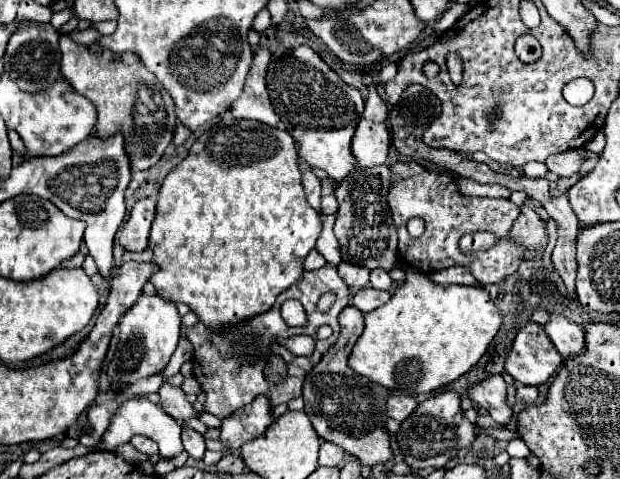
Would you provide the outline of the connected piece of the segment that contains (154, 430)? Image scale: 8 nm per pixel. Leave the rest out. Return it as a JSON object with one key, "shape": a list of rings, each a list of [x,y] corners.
{"shape":[[[130,398],[130,400],[126,400],[126,402],[116,410],[110,428],[102,434],[102,438],[100,438],[100,442],[98,442],[96,448],[100,448],[100,450],[102,450],[102,448],[104,448],[104,450],[114,450],[114,448],[118,448],[120,444],[130,442],[132,436],[142,434],[142,436],[148,436],[148,438],[152,438],[152,440],[158,442],[158,446],[160,446],[160,456],[162,456],[162,458],[176,458],[178,454],[184,452],[184,446],[182,446],[182,440],[180,440],[180,430],[182,430],[182,426],[178,426],[178,422],[176,422],[174,418],[170,418],[160,406],[152,404],[152,402],[146,400],[146,398]]]}

